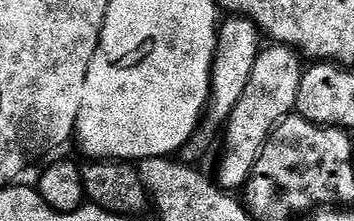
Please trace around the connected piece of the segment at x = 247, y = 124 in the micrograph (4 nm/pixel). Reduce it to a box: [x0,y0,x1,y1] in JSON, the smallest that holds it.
[217,43,305,190]

